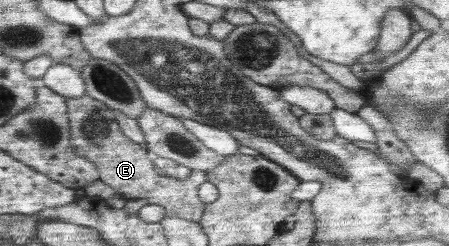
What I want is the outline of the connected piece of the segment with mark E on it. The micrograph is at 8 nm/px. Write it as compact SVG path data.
M88 94L79 97L67 97L67 118L69 120L71 146L77 155L86 157L99 172L99 180L127 199L144 198L147 204L159 204L164 207L168 217L180 217L198 222L205 207L198 196L198 188L208 180L208 173L193 170L185 180L163 174L155 166L153 157L145 147L130 140L114 120L112 110L101 100Z

